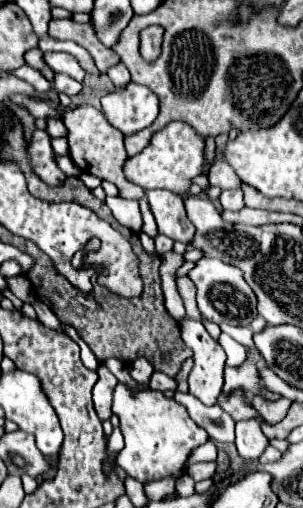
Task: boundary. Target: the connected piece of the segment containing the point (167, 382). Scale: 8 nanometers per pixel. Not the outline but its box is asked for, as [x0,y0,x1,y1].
[150,373,176,391]

